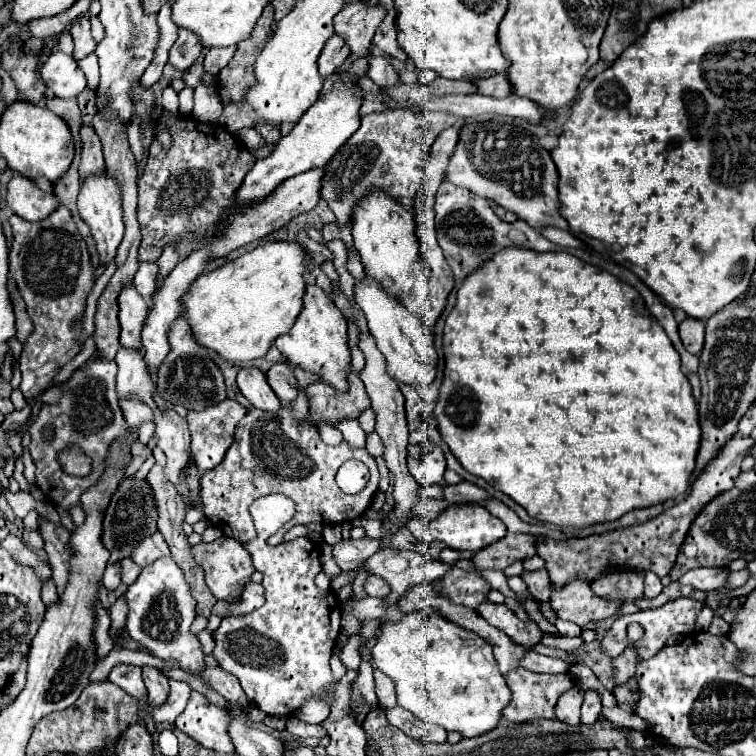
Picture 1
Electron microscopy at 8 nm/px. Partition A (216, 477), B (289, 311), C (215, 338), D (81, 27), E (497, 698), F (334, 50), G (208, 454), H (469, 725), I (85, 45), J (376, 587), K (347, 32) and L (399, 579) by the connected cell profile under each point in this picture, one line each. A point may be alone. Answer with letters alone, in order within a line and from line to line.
A
B C
D I
E H
F
G
J
K
L

